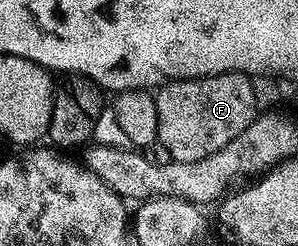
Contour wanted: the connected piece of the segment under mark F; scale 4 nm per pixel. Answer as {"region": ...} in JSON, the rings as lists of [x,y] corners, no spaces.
{"region":[[[216,73],[210,77],[182,77],[162,84],[155,93],[157,110],[159,111],[159,131],[157,139],[171,151],[173,161],[195,163],[199,159],[207,159],[207,155],[215,155],[219,147],[227,147],[231,139],[235,139],[258,116],[259,106],[255,99],[253,82],[244,73]]]}

